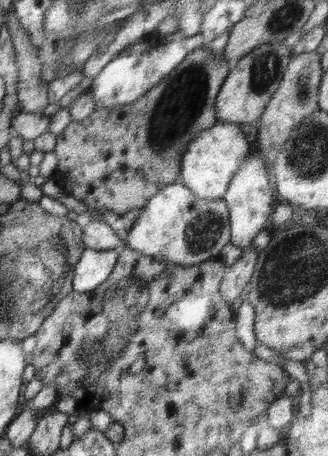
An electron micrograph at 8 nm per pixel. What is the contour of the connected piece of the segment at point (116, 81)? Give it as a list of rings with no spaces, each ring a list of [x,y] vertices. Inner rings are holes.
[[[201,34],[189,36],[181,41],[171,41],[167,45],[159,45],[155,49],[145,51],[139,61],[131,59],[128,48],[122,49],[93,79],[89,92],[96,103],[96,109],[112,108],[115,105],[125,105],[137,101],[149,90],[154,89],[165,77],[169,76],[184,59],[195,49],[206,46]]]

